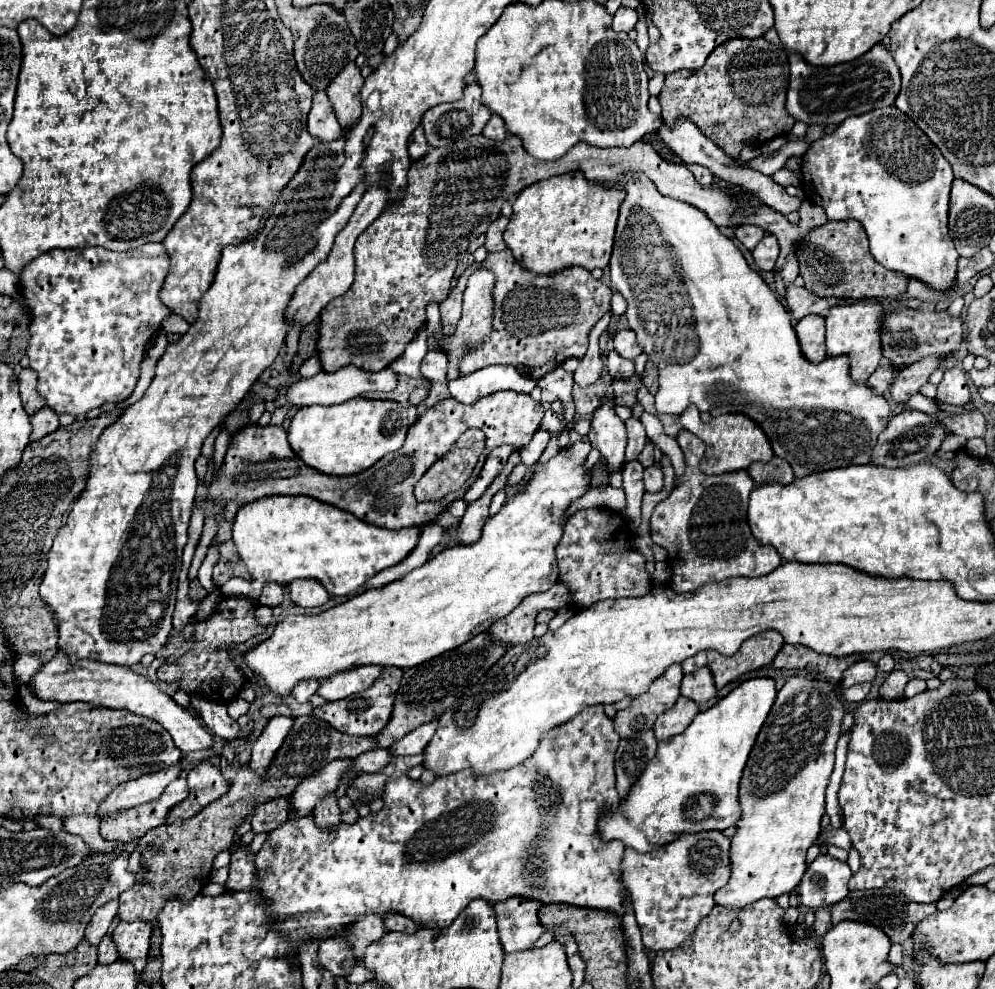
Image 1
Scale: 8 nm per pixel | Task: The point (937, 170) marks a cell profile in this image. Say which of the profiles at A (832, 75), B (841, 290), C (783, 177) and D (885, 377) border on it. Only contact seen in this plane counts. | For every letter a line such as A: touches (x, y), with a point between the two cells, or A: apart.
A: touches (865, 112)
B: touches (869, 245)
C: touches (801, 177)
D: apart

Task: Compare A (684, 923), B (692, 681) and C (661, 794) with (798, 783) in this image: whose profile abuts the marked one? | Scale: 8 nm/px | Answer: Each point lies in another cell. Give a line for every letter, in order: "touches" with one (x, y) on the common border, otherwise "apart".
A: touches (729, 869)
B: apart
C: touches (748, 757)

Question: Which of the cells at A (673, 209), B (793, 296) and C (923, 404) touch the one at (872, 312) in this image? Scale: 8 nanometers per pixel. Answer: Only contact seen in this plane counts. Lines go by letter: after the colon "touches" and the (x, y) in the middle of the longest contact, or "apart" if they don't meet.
A: touches (847, 368)
B: touches (836, 305)
C: apart

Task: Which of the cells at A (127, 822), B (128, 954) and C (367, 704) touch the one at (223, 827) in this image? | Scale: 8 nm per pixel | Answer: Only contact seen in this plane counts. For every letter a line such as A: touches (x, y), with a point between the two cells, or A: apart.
A: touches (151, 830)
B: touches (137, 920)
C: touches (341, 731)

